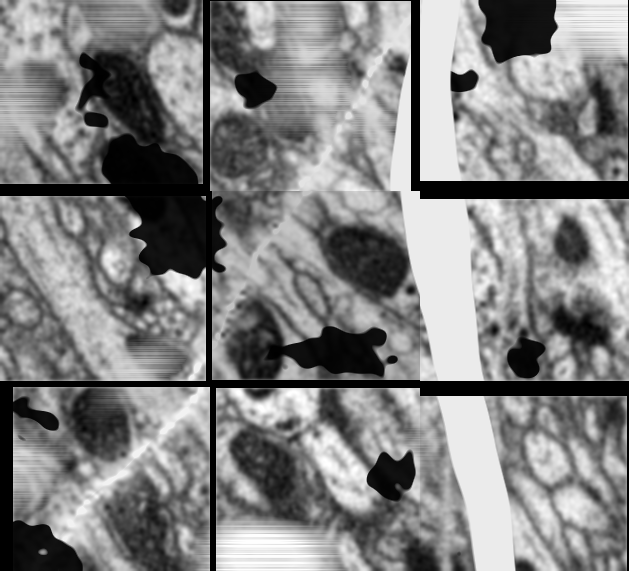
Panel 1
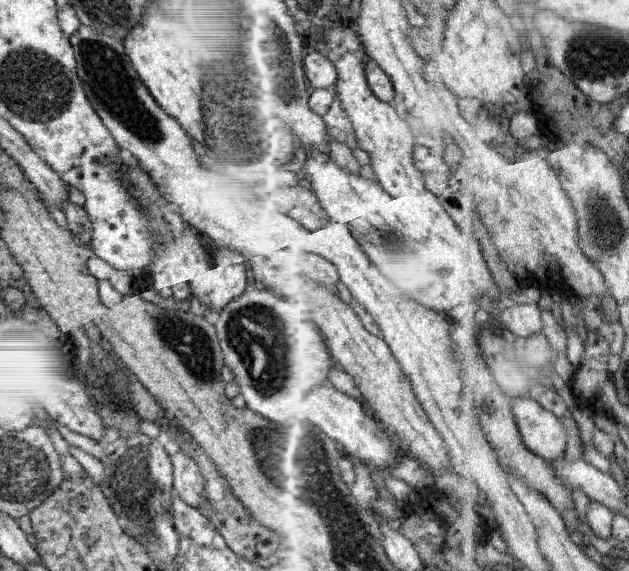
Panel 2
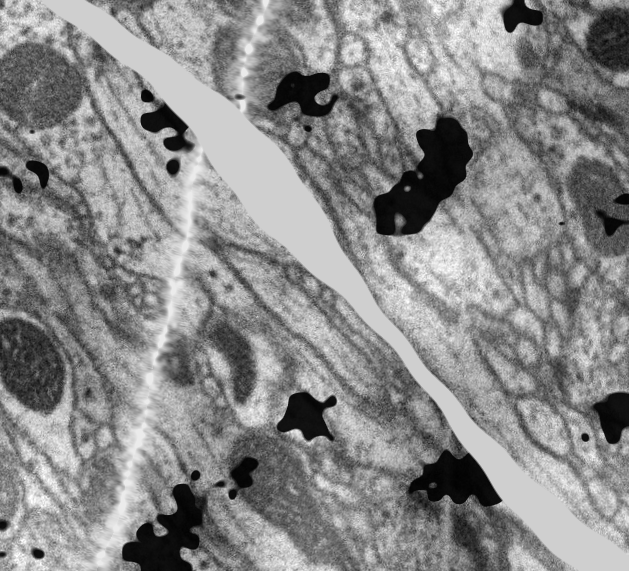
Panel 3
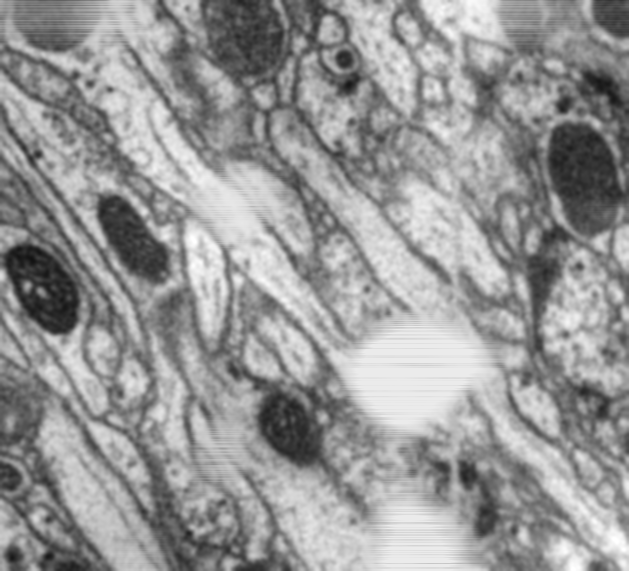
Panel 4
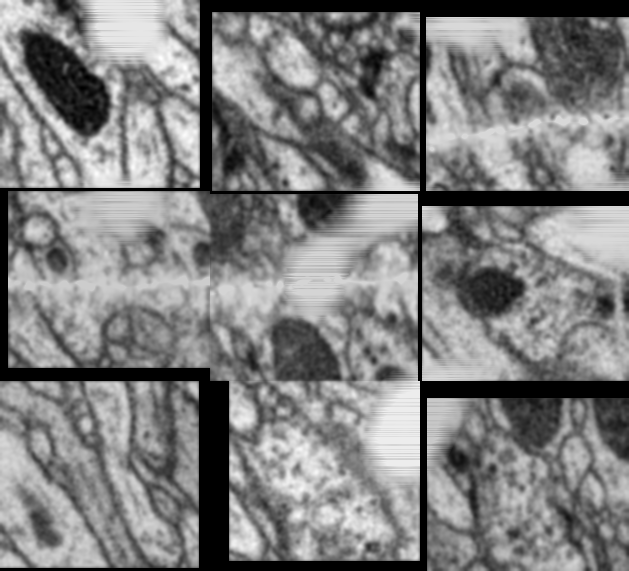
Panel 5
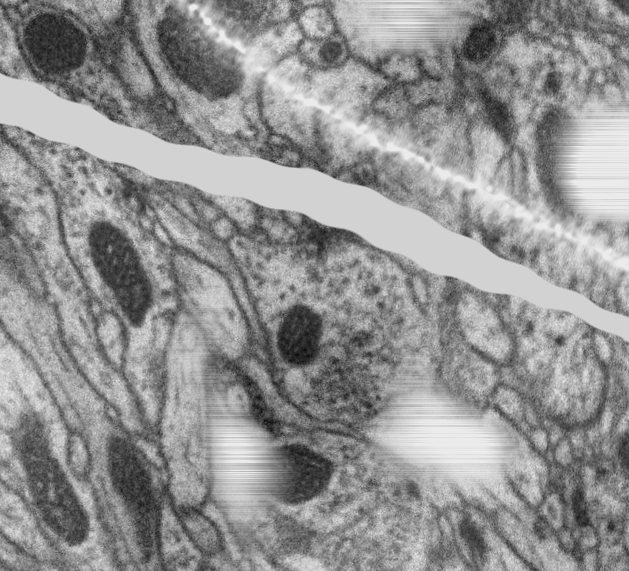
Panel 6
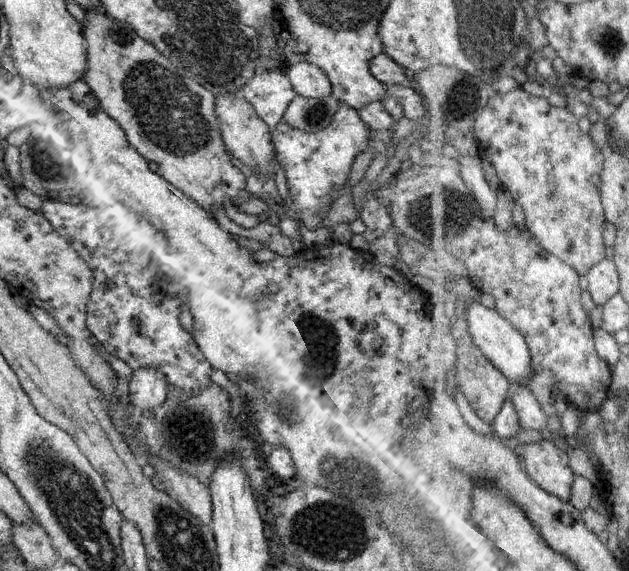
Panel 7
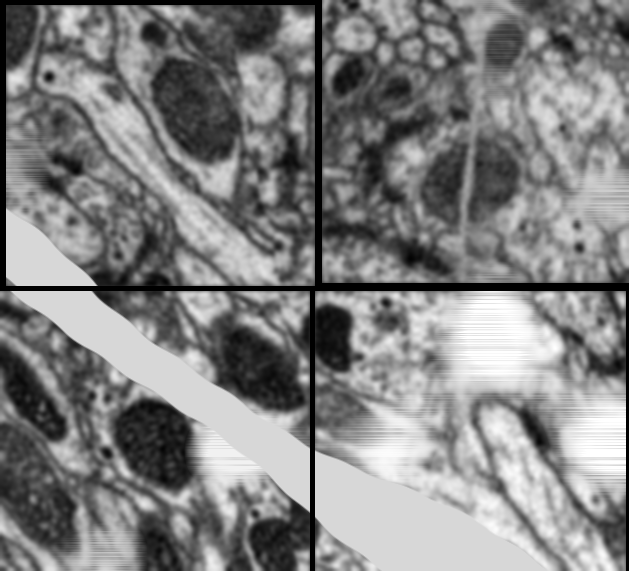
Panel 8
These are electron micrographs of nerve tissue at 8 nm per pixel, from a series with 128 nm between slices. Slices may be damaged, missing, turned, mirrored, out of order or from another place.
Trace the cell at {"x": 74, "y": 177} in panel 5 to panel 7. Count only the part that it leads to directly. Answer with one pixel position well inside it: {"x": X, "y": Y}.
{"x": 147, "y": 390}

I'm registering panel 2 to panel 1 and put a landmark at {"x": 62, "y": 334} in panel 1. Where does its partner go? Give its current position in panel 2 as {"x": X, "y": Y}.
{"x": 47, "y": 324}

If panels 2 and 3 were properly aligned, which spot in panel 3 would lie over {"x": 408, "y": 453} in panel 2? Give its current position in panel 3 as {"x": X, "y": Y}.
{"x": 388, "y": 464}

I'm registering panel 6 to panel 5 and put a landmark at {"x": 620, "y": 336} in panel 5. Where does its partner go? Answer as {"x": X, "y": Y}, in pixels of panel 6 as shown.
{"x": 425, "y": 523}

